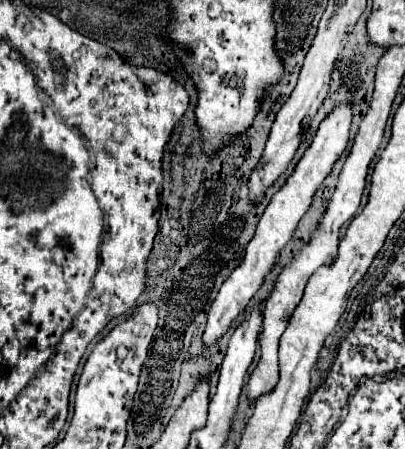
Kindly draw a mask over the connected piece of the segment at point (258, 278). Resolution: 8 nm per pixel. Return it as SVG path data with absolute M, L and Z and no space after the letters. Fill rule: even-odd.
M343 102L343 104L335 106L329 112L329 116L321 122L311 146L307 148L307 152L299 160L299 164L293 170L293 174L287 178L283 188L271 198L269 206L265 208L263 216L259 220L259 226L257 226L257 232L255 232L253 240L247 244L247 252L245 252L245 258L243 258L241 266L237 266L237 270L231 272L231 276L223 282L217 298L211 304L207 328L205 328L205 334L203 334L203 346L205 348L211 348L231 328L233 320L239 314L245 312L245 308L249 306L251 298L259 292L261 284L265 282L265 276L277 264L277 258L279 258L281 250L295 236L299 220L305 216L305 212L309 210L309 206L313 202L313 194L323 184L323 180L331 174L333 164L339 160L339 156L347 148L349 130L351 130L351 122L353 122L353 110L355 110L355 106L351 102Z

